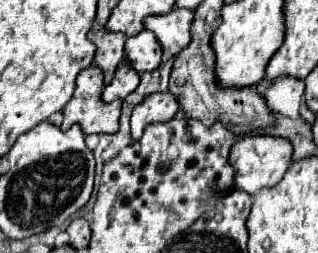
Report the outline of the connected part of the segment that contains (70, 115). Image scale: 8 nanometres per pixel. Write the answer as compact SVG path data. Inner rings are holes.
M94 64L82 70L76 78L76 90L72 100L64 106L62 130L70 130L72 124L80 124L84 134L114 134L118 130L120 102L106 104L100 94L104 88L102 70Z

